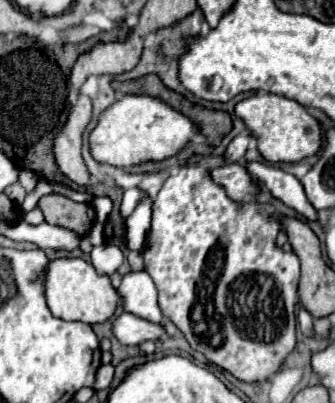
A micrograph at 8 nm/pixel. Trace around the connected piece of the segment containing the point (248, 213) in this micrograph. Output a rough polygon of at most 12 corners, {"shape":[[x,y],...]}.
{"shape":[[208,170],[162,185],[158,303],[246,383],[296,345],[282,221]]}

